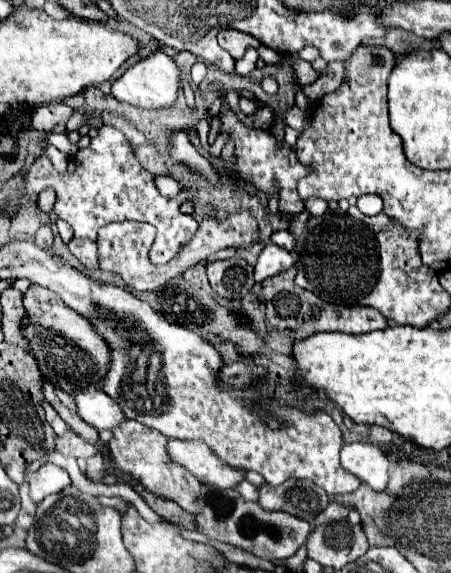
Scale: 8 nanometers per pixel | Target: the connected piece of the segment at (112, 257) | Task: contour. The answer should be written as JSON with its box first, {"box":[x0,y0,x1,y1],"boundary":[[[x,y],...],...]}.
{"box":[96,221,176,290],"boundary":[[[138,221],[110,223],[100,228],[100,234],[96,240],[98,242],[98,264],[102,264],[102,270],[120,274],[132,290],[154,290],[162,286],[164,282],[168,282],[176,272],[176,266],[174,268],[168,264],[154,266],[148,260],[148,252],[154,242],[154,236],[156,236],[156,228],[152,224]]]}

